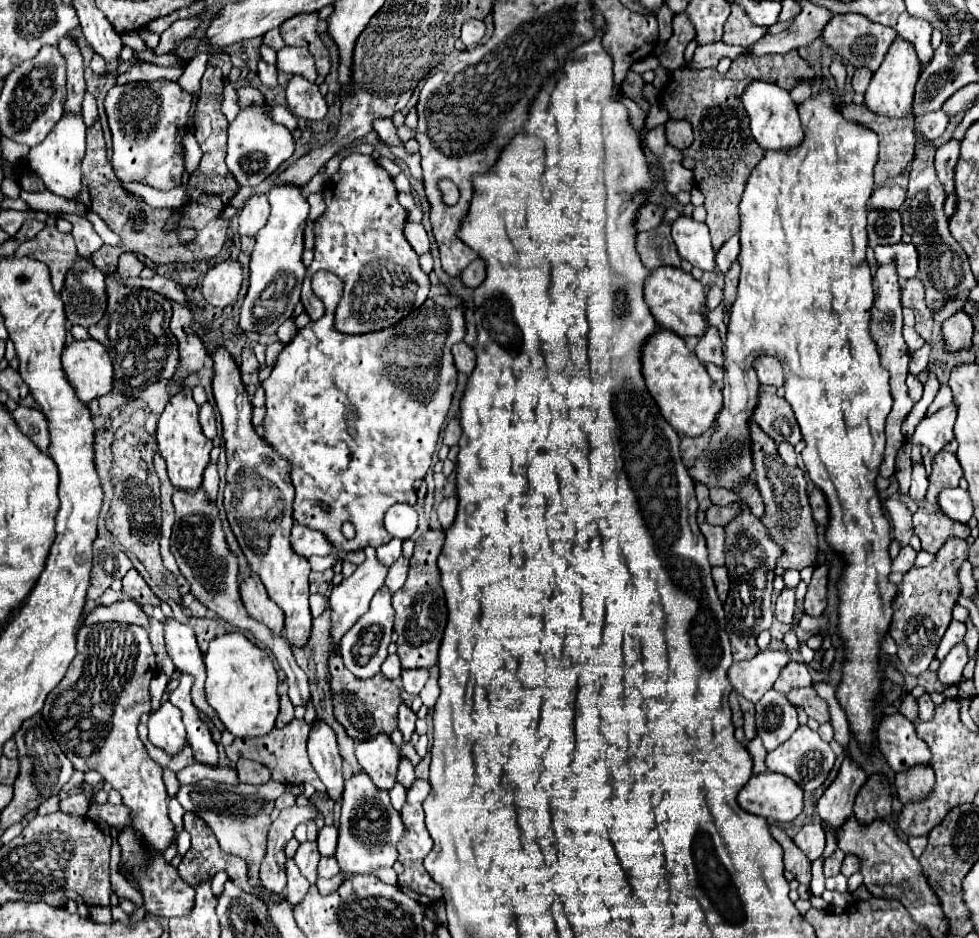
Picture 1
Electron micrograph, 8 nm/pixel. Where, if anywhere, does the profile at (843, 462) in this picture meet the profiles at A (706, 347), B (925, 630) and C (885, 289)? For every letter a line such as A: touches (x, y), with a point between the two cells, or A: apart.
A: touches (723, 355)
B: touches (892, 609)
C: touches (884, 369)

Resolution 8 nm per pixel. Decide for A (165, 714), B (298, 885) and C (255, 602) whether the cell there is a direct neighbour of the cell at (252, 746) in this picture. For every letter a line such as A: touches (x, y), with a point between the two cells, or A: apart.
A: apart
B: apart
C: apart

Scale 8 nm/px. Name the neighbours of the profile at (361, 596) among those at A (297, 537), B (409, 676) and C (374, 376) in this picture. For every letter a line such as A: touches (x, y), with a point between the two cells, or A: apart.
A: touches (364, 560)
B: apart
C: touches (369, 545)

